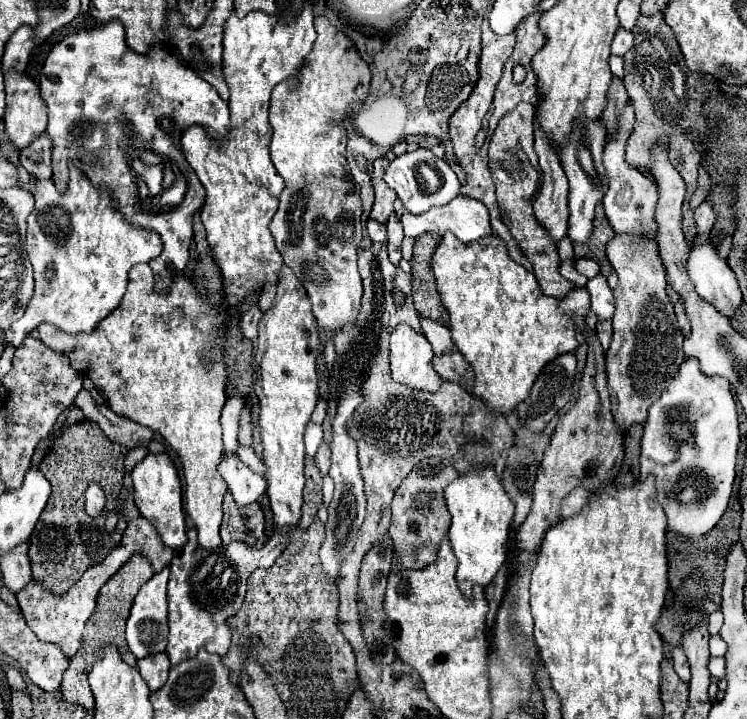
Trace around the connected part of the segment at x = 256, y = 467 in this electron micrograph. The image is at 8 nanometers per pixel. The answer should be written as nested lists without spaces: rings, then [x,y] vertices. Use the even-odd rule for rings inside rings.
[[[238,447],[238,457],[240,457],[240,461],[244,461],[254,473],[258,473],[258,475],[262,475],[264,477],[264,473],[266,473],[266,465],[256,457],[256,453],[254,453],[254,449],[250,449],[250,447]]]

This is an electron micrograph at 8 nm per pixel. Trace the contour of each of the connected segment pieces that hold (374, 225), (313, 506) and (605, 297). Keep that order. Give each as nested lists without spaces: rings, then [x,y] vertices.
[[[370,219],[370,221],[366,223],[366,229],[368,229],[368,235],[370,235],[372,243],[378,243],[378,245],[380,245],[380,243],[386,241],[386,225]]]
[[[306,461],[304,477],[306,477],[304,505],[302,505],[302,517],[298,521],[298,527],[302,527],[302,529],[310,527],[310,523],[314,521],[314,517],[322,505],[322,475],[320,475],[318,467],[314,465],[314,461]]]
[[[596,275],[594,279],[588,279],[586,289],[590,293],[592,305],[590,305],[590,315],[588,321],[600,321],[600,319],[610,319],[614,313],[614,297],[612,297],[612,289],[606,283],[604,275]]]

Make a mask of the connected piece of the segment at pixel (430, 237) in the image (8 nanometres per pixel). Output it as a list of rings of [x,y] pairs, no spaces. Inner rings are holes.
[[[426,233],[416,239],[414,255],[410,259],[412,263],[412,299],[416,305],[416,311],[422,317],[434,319],[448,327],[448,311],[440,301],[440,295],[436,291],[436,281],[432,273],[432,255],[436,245],[440,243],[440,235]]]

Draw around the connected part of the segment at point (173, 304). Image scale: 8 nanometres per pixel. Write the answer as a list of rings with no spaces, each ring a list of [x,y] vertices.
[[[136,265],[130,271],[128,289],[120,305],[100,321],[92,333],[70,335],[60,331],[50,323],[38,327],[40,341],[52,351],[68,355],[72,367],[82,375],[90,377],[98,391],[104,393],[108,407],[120,417],[132,419],[140,425],[150,427],[168,441],[168,445],[178,453],[184,471],[184,499],[186,513],[196,525],[198,547],[206,551],[216,551],[220,547],[220,523],[222,523],[222,497],[228,491],[226,481],[218,473],[218,463],[222,457],[222,427],[220,411],[226,403],[226,365],[222,361],[222,341],[224,341],[224,321],[228,305],[210,307],[198,295],[192,279],[178,275],[166,295],[154,291],[154,277],[150,265]]]

